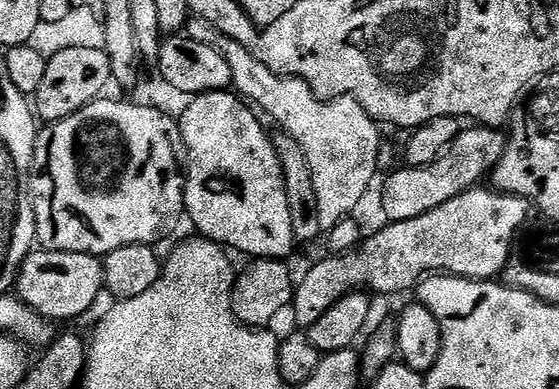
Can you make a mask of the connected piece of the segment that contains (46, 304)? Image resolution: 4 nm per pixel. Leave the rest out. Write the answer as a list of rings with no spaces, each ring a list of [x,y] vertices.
[[[40,248],[28,253],[19,269],[17,295],[31,309],[52,323],[71,321],[95,305],[104,292],[103,263],[93,253],[70,253]]]

